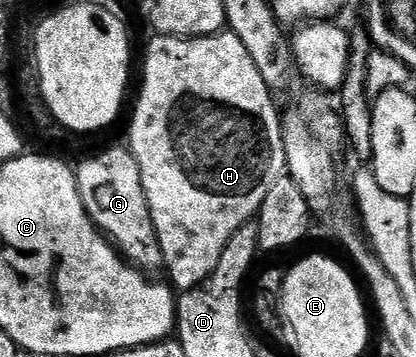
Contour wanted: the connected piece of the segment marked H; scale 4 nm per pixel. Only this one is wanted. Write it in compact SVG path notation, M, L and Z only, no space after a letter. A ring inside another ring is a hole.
M229 30L218 32L214 36L193 36L191 40L182 40L179 36L153 37L154 41L146 48L146 69L142 72L142 93L138 96L138 105L134 108L134 121L130 124L130 141L128 147L140 166L140 178L144 182L144 190L148 198L148 206L152 214L152 222L156 226L156 238L160 242L164 272L167 272L169 283L175 289L185 290L203 284L216 270L216 262L220 262L220 254L224 246L228 246L228 238L240 230L240 226L251 223L262 209L264 197L268 190L281 176L287 175L286 151L284 150L283 117L278 117L278 108L274 105L275 93L260 78L260 70L256 70L256 62L248 50L244 50L244 42L236 38Z

